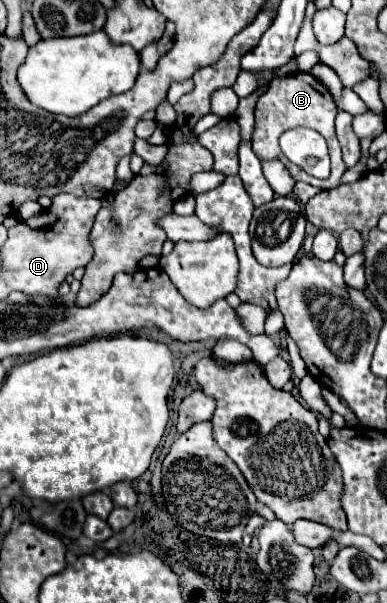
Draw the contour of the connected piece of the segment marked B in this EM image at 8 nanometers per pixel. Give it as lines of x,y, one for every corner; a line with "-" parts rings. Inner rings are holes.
294,73
288,77
278,77
270,83
268,91
258,99
254,113
256,113
256,125
254,125
254,133
252,133
252,149
260,161
280,159
296,181
304,181
304,183
310,183
310,185
320,187
320,189
332,189
332,187
340,185
342,175
346,171
346,165
342,163
340,143
338,143
336,133
334,133
336,105
332,101
332,95
324,89
324,85
320,85
320,81
316,81
310,73
-
290,127
308,127
308,129
314,129
320,135
324,135
324,139
330,145
330,157
332,157
332,175
328,179
322,181
322,179
316,179
312,175
306,175
300,167
290,165
290,161
282,155
282,151
278,147
278,139

